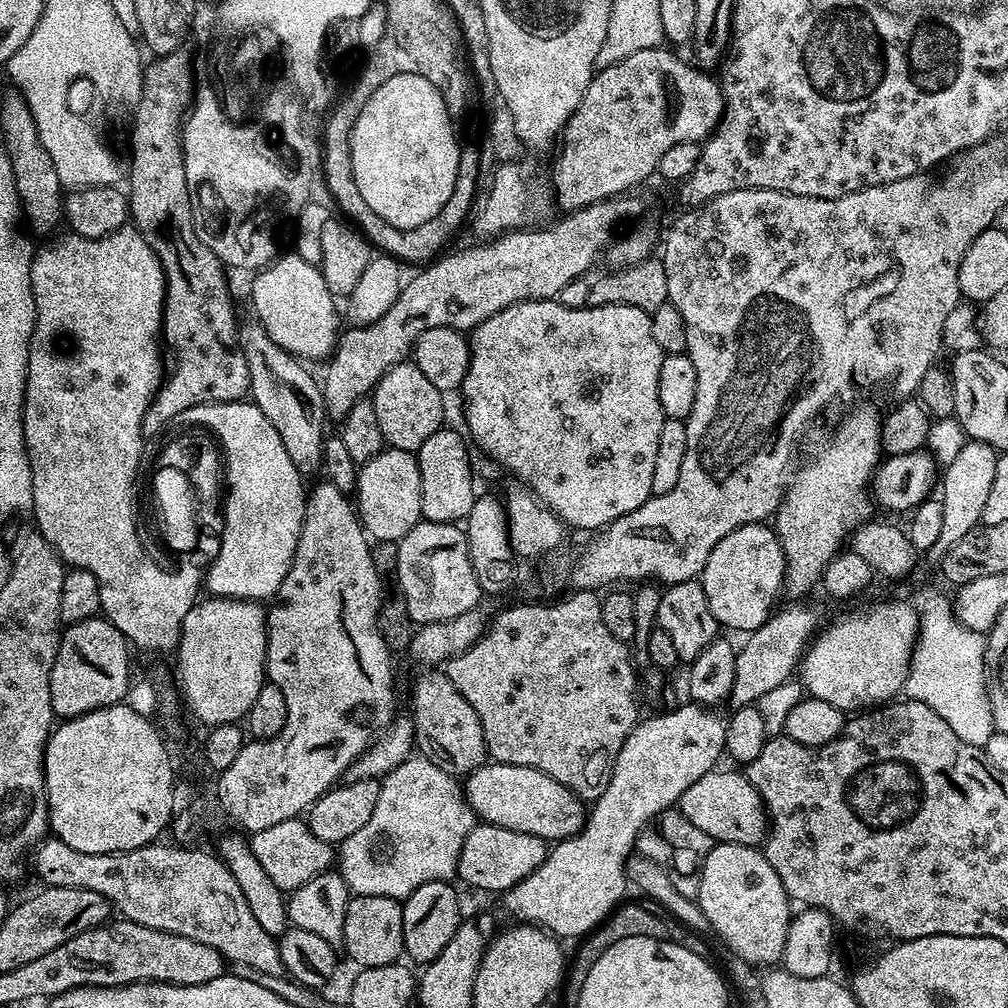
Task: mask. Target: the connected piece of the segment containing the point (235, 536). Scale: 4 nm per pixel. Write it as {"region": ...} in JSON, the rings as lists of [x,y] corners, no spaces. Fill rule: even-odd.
{"region":[[[242,399],[221,404],[195,404],[184,412],[182,420],[183,423],[201,424],[217,436],[212,435],[222,449],[222,460],[226,465],[228,501],[224,504],[224,537],[220,540],[220,553],[216,558],[214,556],[207,570],[206,582],[212,591],[209,593],[213,597],[229,600],[267,601],[279,592],[296,557],[298,538],[304,525],[305,477],[295,468],[282,444],[282,438],[256,403]]]}

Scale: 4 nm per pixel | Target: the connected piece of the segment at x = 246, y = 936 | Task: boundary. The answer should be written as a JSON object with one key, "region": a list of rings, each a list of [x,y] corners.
{"region":[[[46,838],[32,853],[30,864],[34,872],[36,868],[41,885],[94,890],[94,894],[109,900],[123,919],[214,946],[229,965],[241,964],[253,968],[256,974],[285,975],[277,937],[262,930],[242,890],[238,890],[234,874],[230,874],[219,855],[211,856],[196,848],[200,846],[164,843],[153,842],[129,852],[82,854],[82,850],[66,846],[66,842]]]}

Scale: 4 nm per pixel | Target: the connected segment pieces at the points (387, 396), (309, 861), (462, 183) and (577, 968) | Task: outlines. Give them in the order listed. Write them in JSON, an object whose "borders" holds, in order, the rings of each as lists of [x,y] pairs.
{"borders":[[[[415,362],[395,364],[390,370],[386,370],[386,374],[382,374],[382,378],[372,389],[370,399],[374,406],[374,414],[378,414],[378,426],[384,435],[385,445],[389,448],[416,453],[422,446],[422,442],[426,442],[426,438],[430,438],[430,434],[437,432],[445,423],[445,393],[440,392],[438,386],[434,386],[434,382],[430,382],[426,374],[422,374],[422,370],[418,370]]],[[[297,818],[278,822],[278,826],[266,826],[266,830],[251,833],[250,843],[254,850],[254,858],[258,858],[262,870],[274,878],[274,882],[285,893],[291,894],[306,882],[318,878],[329,871],[334,864],[333,845],[322,842],[322,838],[308,829],[303,819]]],[[[465,143],[461,147],[458,178],[455,180],[454,193],[446,200],[445,206],[434,219],[424,222],[421,226],[412,227],[408,231],[402,231],[392,227],[385,219],[378,218],[377,215],[368,214],[365,215],[366,218],[356,222],[359,231],[364,233],[365,239],[377,251],[393,256],[403,263],[418,262],[417,264],[424,264],[435,259],[444,250],[442,248],[449,242],[450,238],[459,230],[467,216],[469,219],[471,215],[477,195],[476,184],[479,175],[479,156],[480,150],[477,143]]],[[[621,903],[603,924],[579,941],[580,949],[577,950],[573,960],[571,957],[570,967],[567,969],[566,979],[562,984],[562,993],[564,992],[569,1005],[574,1006],[578,1002],[578,994],[582,990],[582,982],[586,982],[586,974],[590,974],[590,966],[594,966],[594,962],[598,962],[598,958],[602,958],[602,954],[610,945],[614,942],[622,942],[622,938],[654,938],[655,940],[669,940],[675,944],[682,941],[690,950],[694,950],[694,954],[703,957],[709,955],[707,946],[696,937],[699,935],[695,931],[686,931],[683,924],[673,922],[667,915],[661,914],[659,911],[651,912],[650,909],[643,908],[640,904],[628,903]]]]}

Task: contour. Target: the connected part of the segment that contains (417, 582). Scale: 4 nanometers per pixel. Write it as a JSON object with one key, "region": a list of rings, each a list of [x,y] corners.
{"region":[[[421,519],[410,534],[398,541],[394,579],[400,583],[399,595],[416,626],[458,618],[481,603],[480,583],[470,562],[468,539],[459,523],[443,524]]]}

